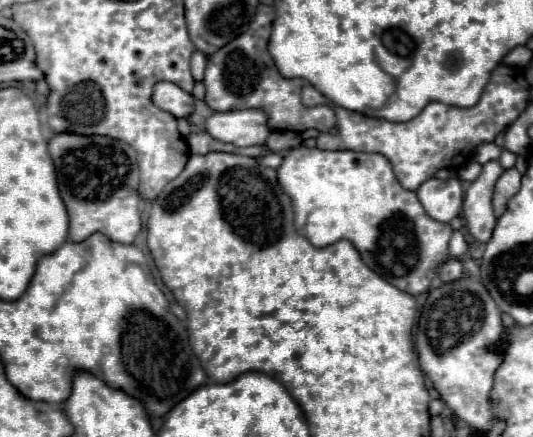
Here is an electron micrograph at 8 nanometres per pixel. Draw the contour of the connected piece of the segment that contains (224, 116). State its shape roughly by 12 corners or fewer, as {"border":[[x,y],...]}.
{"border":[[262,109],[214,113],[206,131],[236,147],[266,145]]}

